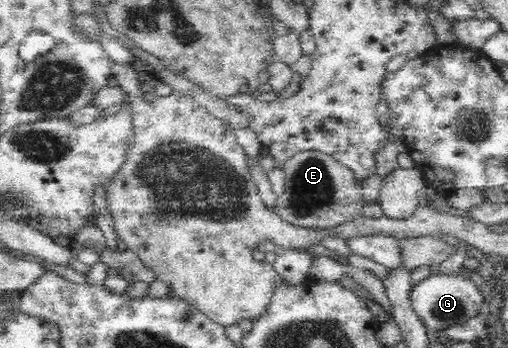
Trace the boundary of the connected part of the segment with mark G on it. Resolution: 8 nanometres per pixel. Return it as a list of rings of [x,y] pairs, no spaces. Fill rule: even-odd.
[[[439,272],[437,275],[430,275],[413,285],[412,294],[410,294],[414,309],[418,317],[426,327],[442,331],[450,329],[452,326],[464,324],[466,320],[476,316],[481,307],[485,307],[486,296],[482,294],[480,286],[468,278],[461,275],[446,275]]]

